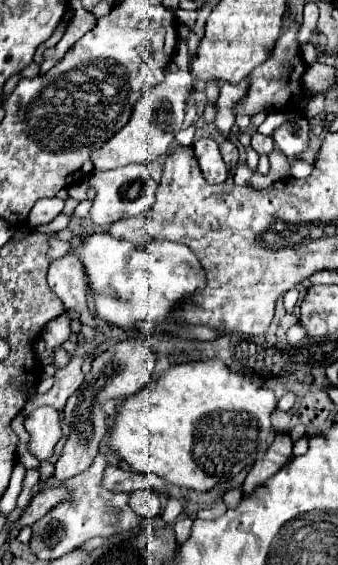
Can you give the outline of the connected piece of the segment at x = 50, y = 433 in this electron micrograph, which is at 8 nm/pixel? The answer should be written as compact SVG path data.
M49 406L33 410L25 418L25 430L29 432L29 452L37 460L49 460L61 438L59 412Z

